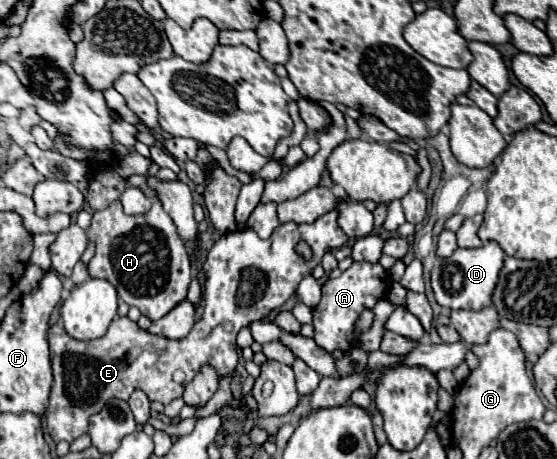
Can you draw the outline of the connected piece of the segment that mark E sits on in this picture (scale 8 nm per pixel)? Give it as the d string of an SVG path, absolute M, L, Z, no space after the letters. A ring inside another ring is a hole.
M335 210L315 220L315 224L283 224L267 240L261 240L251 228L223 234L213 244L203 264L203 316L183 340L153 336L129 318L115 318L107 334L95 340L75 340L61 324L53 324L49 328L53 386L45 410L45 424L51 438L55 442L73 442L87 432L89 418L107 406L101 402L111 402L115 398L129 400L135 390L143 390L151 402L157 400L161 404L181 398L183 384L175 382L177 370L185 374L185 382L191 382L203 364L213 366L219 378L233 378L237 366L235 338L239 330L265 320L273 310L279 310L287 298L295 294L299 282L321 264L323 254L327 250L337 250L347 242L349 236L339 228ZM299 240L311 244L311 260L303 260L297 254L295 246ZM79 356L87 356L87 360L75 360Z

